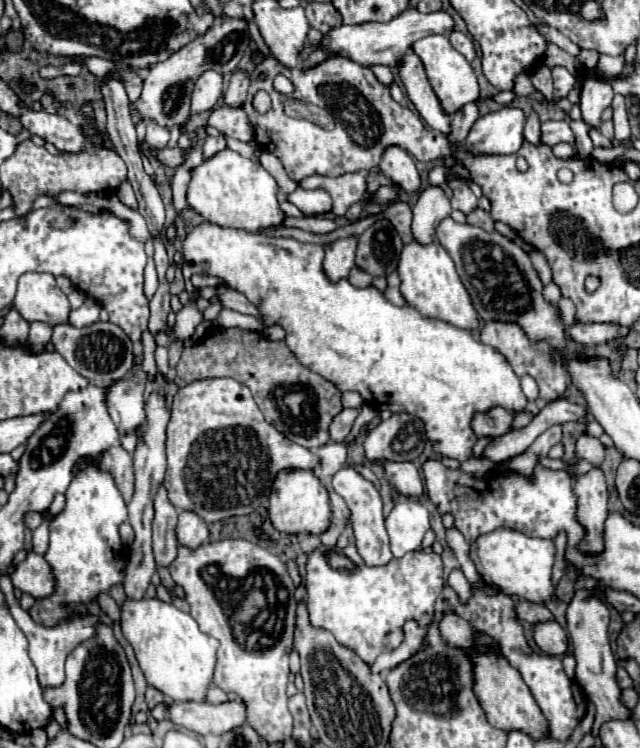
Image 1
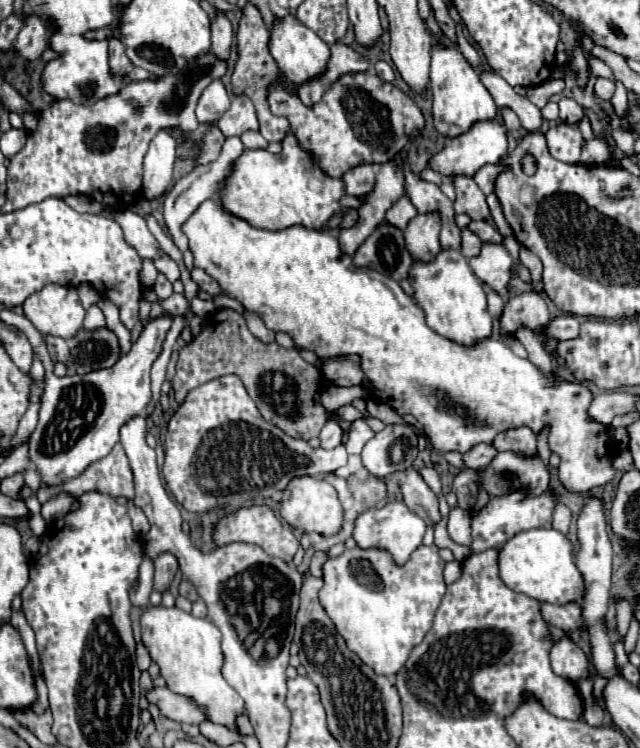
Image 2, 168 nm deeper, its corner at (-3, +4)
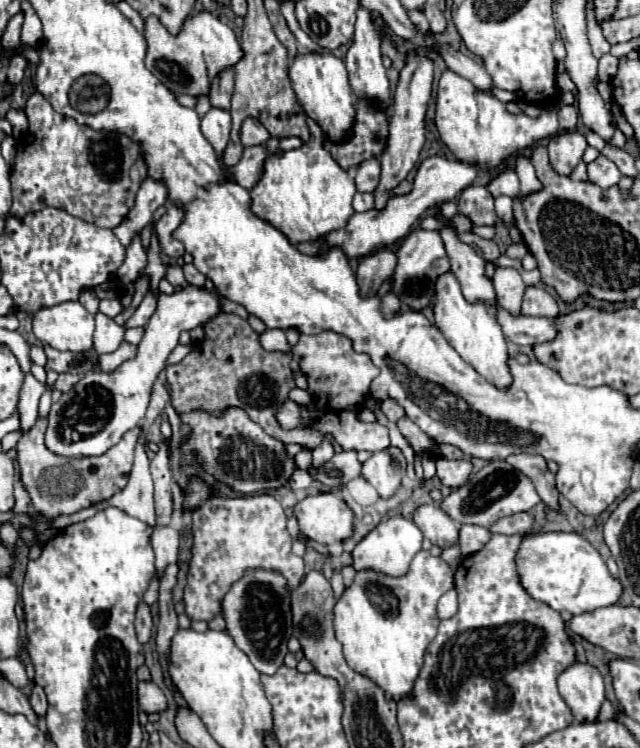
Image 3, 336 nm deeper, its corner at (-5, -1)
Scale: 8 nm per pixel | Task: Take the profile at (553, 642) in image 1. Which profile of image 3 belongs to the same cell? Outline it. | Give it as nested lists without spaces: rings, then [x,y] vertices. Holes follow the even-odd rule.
[[[575,664],[571,668],[567,668],[561,676],[559,676],[559,694],[563,696],[565,704],[571,708],[575,722],[597,722],[601,704],[605,702],[605,692],[603,692],[603,678],[597,672],[597,668],[589,666],[589,664]]]

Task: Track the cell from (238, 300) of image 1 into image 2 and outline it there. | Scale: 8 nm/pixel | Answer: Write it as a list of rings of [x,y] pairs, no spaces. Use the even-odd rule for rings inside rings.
[[[193,269],[193,271],[191,271],[191,279],[193,279],[203,291],[207,291],[211,297],[217,297],[217,295],[223,293],[221,287],[219,287],[219,283],[217,283],[213,277],[209,277],[203,269]]]

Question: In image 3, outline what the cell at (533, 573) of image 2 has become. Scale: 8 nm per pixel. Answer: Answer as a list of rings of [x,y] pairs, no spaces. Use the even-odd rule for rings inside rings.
[[[547,532],[525,536],[517,554],[519,576],[523,588],[539,602],[545,602],[553,610],[583,614],[601,606],[615,604],[623,594],[623,584],[611,576],[601,554],[579,534]]]

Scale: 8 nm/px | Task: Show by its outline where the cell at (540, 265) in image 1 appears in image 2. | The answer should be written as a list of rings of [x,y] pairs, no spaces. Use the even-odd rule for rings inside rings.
[[[521,247],[521,251],[519,251],[519,261],[529,269],[533,281],[539,283],[539,281],[541,281],[541,273],[543,273],[541,259],[539,259],[535,253],[531,253],[527,247]]]

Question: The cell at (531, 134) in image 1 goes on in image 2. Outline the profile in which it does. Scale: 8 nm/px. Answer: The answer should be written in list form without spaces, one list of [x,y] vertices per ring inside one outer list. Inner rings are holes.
[[[559,79],[559,81],[545,81],[537,87],[529,87],[527,89],[527,97],[531,103],[535,103],[539,109],[543,109],[547,105],[547,101],[555,95],[555,89],[563,89],[565,87],[565,81]]]

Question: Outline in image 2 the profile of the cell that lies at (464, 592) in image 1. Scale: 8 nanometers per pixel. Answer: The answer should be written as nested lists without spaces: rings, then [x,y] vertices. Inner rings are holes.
[[[449,561],[445,565],[445,583],[449,585],[449,583],[457,581],[459,577],[461,577],[461,563],[459,561]]]

